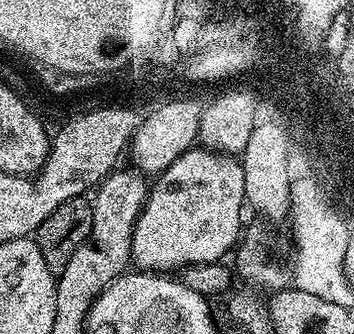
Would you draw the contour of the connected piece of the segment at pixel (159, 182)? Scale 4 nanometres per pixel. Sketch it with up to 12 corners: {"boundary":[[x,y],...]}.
{"boundary":[[203,146],[155,180],[132,264],[168,274],[237,247],[244,166]]}

